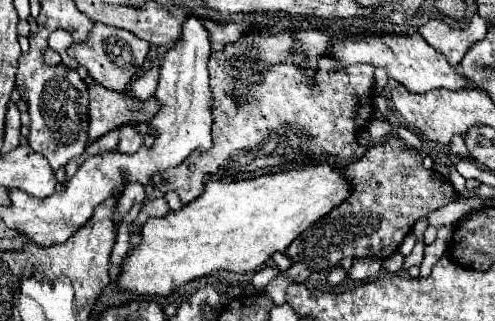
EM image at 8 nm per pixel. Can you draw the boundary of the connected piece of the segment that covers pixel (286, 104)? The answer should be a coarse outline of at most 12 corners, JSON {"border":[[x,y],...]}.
{"border":[[274,19],[208,63],[212,149],[152,177],[348,159],[372,115],[372,65],[290,63],[302,19]]}

